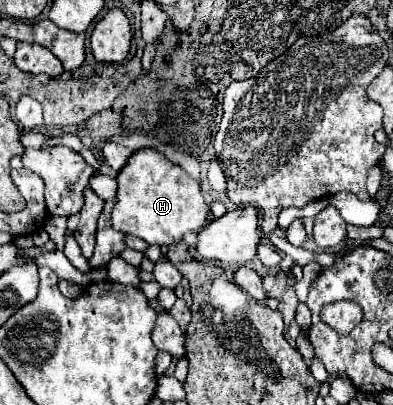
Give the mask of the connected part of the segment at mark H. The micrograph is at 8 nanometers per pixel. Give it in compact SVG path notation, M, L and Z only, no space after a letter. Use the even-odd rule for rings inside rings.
M139 149L135 151L127 165L121 169L121 173L117 175L117 201L113 207L113 217L111 223L117 231L121 233L131 233L135 237L141 237L147 243L155 243L155 245L173 245L183 241L185 233L191 231L199 231L205 225L205 217L209 207L205 205L203 199L203 191L199 187L199 183L195 179L191 179L179 165L171 163L165 155L157 153L155 149Z

